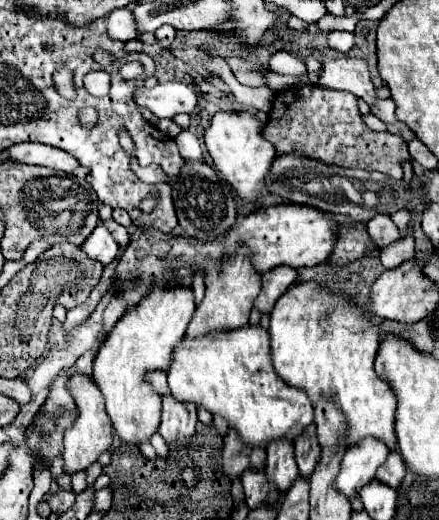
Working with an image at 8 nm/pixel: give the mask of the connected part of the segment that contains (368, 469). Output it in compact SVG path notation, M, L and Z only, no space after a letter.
M363 439L355 443L355 447L351 447L341 461L341 471L335 483L337 489L347 497L355 497L359 489L375 477L375 471L385 459L383 441Z

